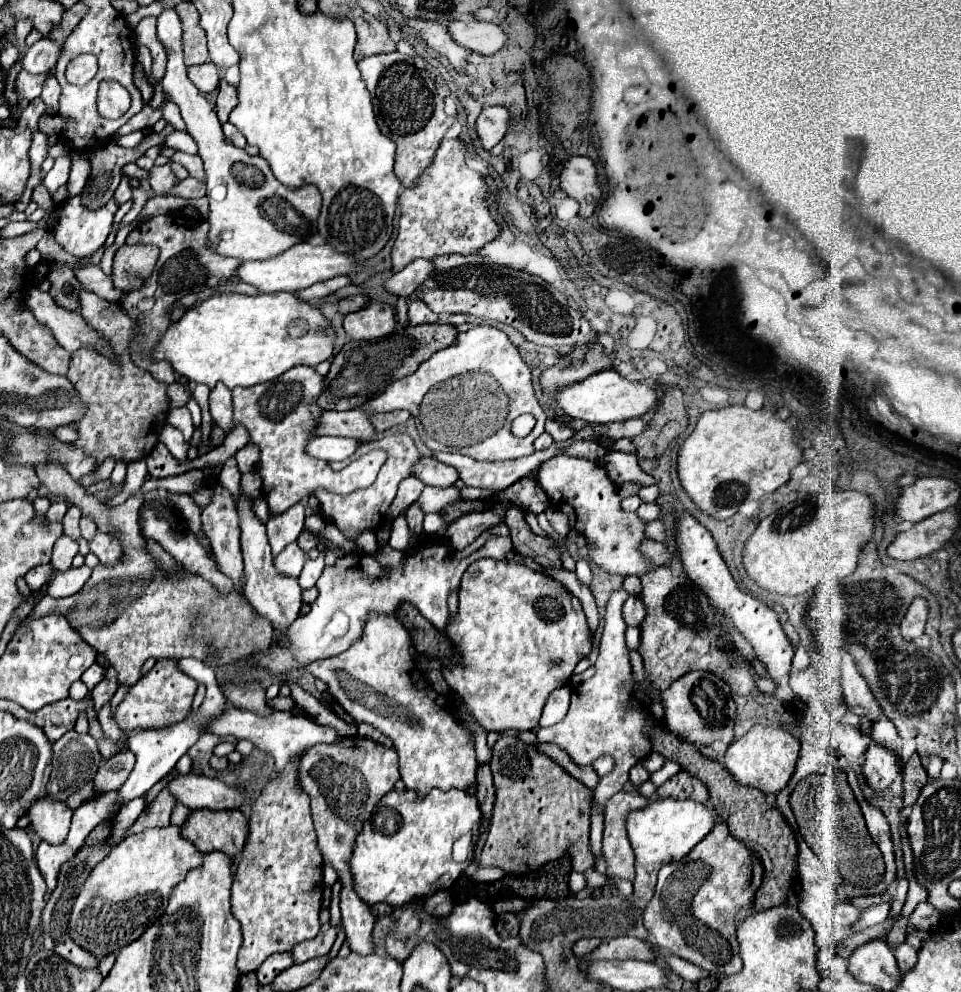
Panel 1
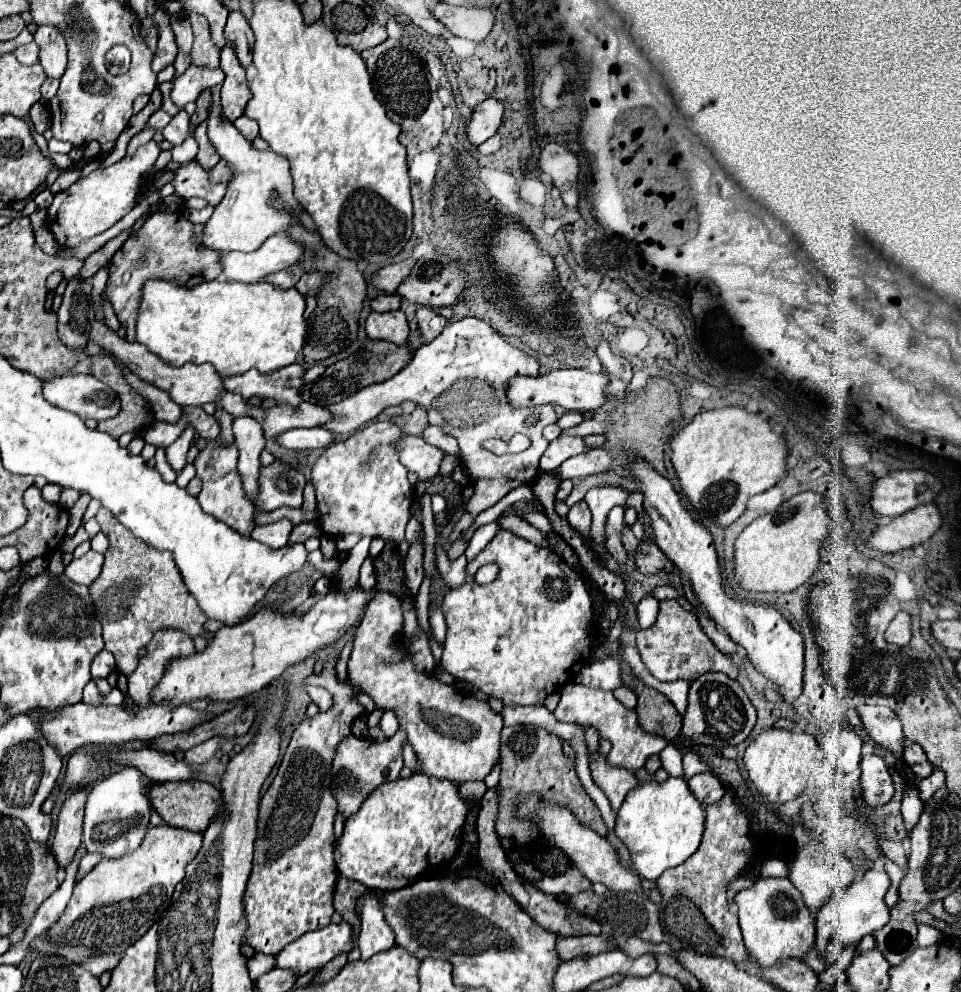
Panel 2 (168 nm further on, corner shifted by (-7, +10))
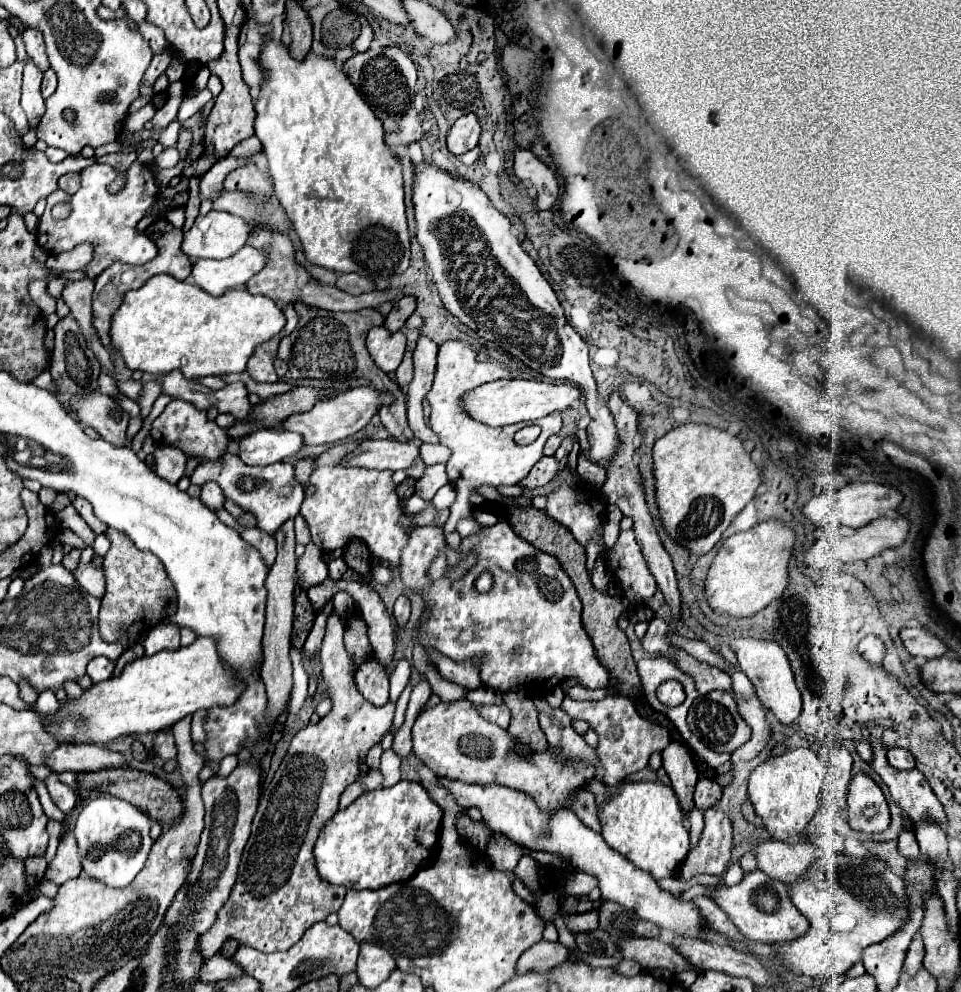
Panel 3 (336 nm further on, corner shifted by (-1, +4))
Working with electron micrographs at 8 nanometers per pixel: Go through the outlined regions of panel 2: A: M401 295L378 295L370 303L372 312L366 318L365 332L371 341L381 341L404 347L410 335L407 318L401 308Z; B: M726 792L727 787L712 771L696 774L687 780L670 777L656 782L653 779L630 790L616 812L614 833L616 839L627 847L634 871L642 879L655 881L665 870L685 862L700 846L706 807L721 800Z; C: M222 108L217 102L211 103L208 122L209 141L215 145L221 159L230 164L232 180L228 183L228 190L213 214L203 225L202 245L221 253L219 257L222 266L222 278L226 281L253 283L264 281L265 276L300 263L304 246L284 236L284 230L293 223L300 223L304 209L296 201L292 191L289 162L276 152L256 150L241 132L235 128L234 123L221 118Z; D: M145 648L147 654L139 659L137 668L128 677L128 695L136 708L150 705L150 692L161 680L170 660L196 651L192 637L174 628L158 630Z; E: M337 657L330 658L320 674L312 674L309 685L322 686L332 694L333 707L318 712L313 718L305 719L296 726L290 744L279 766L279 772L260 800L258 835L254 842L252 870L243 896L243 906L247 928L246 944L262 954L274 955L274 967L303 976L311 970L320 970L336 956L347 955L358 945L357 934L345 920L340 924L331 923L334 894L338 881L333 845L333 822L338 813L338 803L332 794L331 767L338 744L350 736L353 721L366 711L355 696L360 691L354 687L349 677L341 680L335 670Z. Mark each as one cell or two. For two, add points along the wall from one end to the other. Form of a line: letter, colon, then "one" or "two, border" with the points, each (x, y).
A: two, border (372, 311), (386, 312), (399, 311)
B: two, border (687, 780), (688, 789), (706, 806)
C: two, border (282, 232), (270, 235), (251, 251), (232, 250), (221, 253)
D: one
E: two, border (330, 923), (324, 927), (306, 931), (287, 943), (274, 955)

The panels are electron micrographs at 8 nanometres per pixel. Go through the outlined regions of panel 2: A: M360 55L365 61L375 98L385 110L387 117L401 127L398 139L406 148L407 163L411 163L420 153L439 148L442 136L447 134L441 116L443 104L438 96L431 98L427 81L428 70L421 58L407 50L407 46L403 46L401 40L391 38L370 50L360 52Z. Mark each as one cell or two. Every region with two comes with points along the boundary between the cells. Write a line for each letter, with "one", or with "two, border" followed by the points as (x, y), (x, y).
A: one

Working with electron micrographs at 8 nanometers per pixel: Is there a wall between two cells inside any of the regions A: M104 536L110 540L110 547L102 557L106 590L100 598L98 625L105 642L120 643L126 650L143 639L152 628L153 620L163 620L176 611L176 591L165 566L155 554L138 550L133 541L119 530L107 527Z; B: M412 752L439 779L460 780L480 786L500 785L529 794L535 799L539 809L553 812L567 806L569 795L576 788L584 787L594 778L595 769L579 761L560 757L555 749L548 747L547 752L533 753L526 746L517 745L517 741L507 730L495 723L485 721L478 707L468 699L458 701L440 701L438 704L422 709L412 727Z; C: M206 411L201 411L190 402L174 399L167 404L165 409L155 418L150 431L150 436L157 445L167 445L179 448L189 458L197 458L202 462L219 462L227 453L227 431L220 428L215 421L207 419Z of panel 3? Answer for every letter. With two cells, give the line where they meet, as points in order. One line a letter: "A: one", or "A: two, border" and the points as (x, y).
A: one
B: one
C: one

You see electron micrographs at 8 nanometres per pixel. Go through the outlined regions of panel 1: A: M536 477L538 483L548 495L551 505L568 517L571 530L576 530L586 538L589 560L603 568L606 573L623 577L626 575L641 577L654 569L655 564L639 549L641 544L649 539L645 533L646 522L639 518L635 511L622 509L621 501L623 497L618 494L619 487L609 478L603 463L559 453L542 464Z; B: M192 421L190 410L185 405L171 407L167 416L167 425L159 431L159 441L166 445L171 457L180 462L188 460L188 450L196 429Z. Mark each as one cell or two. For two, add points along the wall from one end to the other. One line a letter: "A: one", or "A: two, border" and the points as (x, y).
A: one
B: two, border (167, 424), (169, 423), (175, 427), (190, 441)

